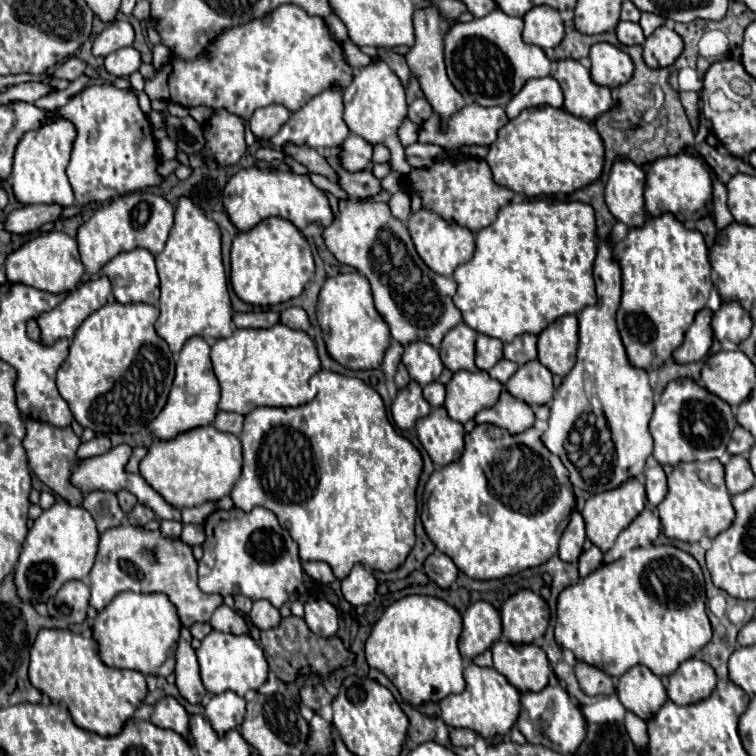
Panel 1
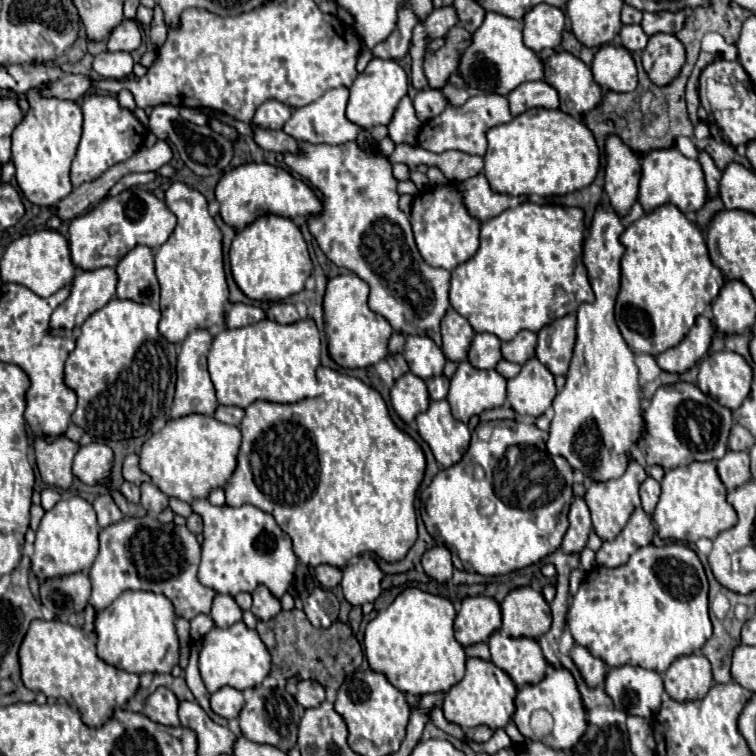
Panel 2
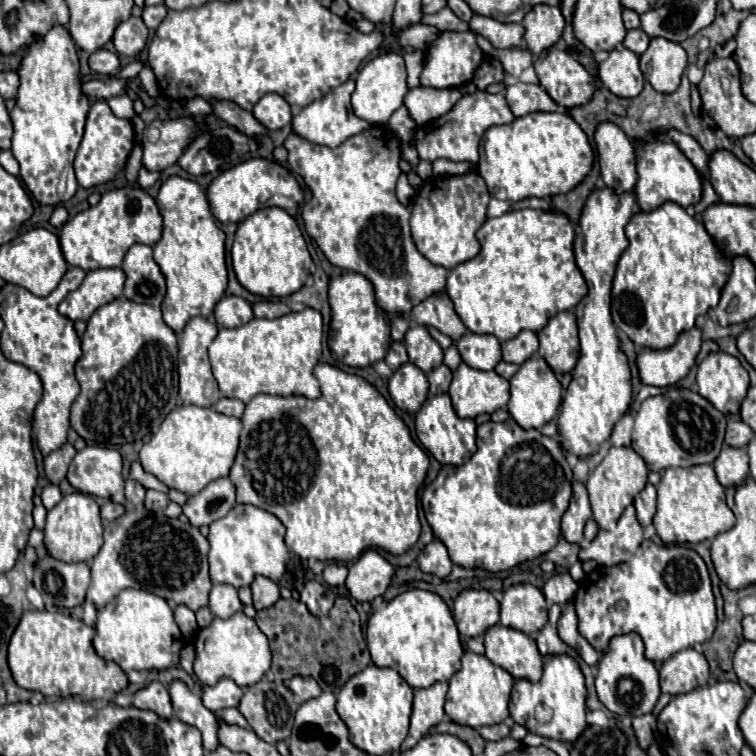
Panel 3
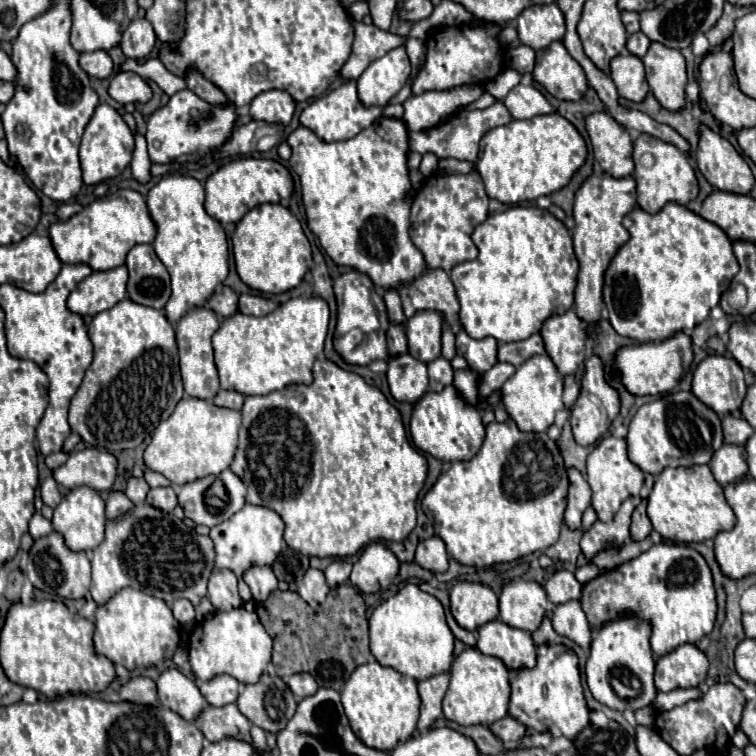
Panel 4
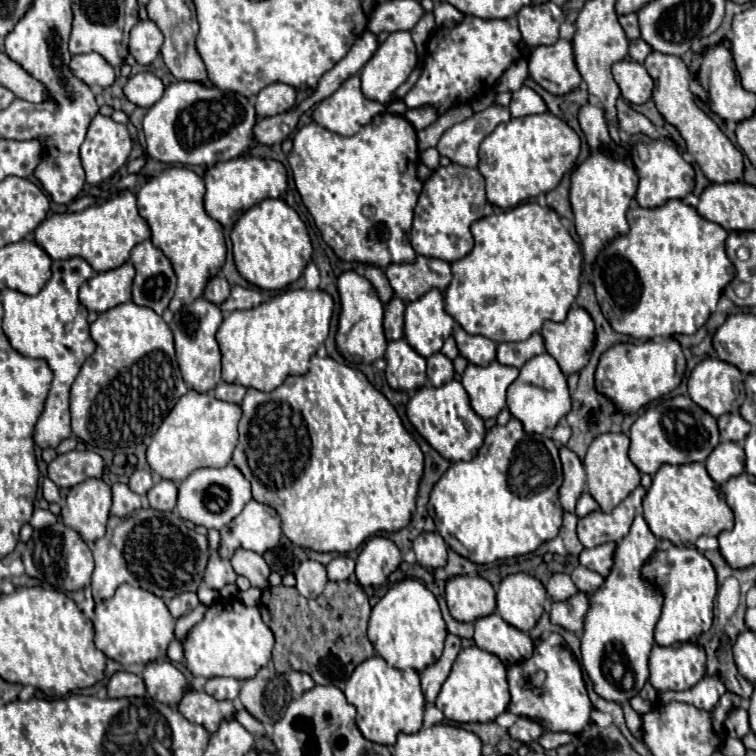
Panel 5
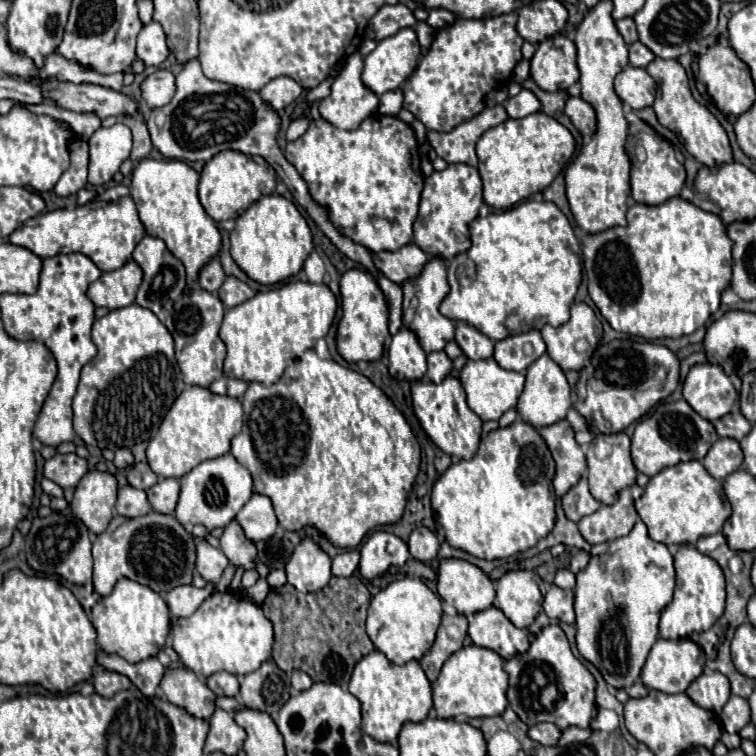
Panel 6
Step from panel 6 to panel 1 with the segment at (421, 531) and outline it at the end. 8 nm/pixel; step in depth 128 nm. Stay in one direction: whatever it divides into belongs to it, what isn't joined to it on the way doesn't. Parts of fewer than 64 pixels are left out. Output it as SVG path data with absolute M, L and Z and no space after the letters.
M434 552L426 558L424 562L424 572L428 574L430 580L434 580L440 588L448 588L450 584L454 584L456 576L458 576L458 568L456 564L442 552Z

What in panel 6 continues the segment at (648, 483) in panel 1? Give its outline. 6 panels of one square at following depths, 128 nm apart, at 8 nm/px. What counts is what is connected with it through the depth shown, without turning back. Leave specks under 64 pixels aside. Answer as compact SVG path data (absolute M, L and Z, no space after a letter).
M638 520L628 536L610 542L606 560L592 556L588 566L576 574L576 646L614 688L630 688L644 660L658 640L660 612L672 602L674 558L664 544L650 540L646 524Z

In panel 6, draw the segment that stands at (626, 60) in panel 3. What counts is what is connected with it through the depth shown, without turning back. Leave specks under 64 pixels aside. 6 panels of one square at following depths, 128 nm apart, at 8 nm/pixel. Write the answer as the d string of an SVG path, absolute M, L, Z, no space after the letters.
M630 64L616 76L614 88L620 100L632 106L634 110L652 106L658 90L656 82L652 80L652 76L648 76L644 68L632 68Z

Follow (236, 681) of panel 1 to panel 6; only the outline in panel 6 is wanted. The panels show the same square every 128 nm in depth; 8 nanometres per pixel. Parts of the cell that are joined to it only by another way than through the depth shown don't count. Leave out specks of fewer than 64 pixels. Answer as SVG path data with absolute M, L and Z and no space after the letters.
M214 592L210 594L194 614L178 618L170 630L172 648L180 656L182 664L202 680L218 670L232 674L248 674L260 668L272 652L272 622L264 616L262 608L238 592Z

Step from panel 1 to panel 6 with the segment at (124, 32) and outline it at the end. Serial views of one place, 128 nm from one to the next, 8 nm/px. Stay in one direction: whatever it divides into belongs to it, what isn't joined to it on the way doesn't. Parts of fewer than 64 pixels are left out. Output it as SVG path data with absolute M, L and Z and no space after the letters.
M152 22L140 30L136 56L140 60L144 60L144 64L162 64L170 56L170 48L166 44L166 34L160 24Z

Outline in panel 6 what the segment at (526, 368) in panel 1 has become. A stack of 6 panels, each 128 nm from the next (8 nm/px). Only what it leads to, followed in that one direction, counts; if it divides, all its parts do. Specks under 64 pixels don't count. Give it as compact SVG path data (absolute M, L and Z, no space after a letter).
M544 354L540 360L536 360L536 364L528 366L526 386L524 386L524 392L520 394L516 410L524 422L532 424L534 428L542 428L542 426L554 424L556 420L566 418L566 412L570 410L570 406L572 406L572 398L570 398L570 386L566 382L566 376L562 368L548 354Z

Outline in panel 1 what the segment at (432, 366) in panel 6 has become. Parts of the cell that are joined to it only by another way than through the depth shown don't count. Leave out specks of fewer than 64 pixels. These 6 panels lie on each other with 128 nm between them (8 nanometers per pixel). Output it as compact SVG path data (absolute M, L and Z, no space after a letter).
M432 382L428 386L424 386L424 398L428 400L428 404L432 408L438 408L444 404L444 396L446 396L446 390L444 390L444 384L440 382Z

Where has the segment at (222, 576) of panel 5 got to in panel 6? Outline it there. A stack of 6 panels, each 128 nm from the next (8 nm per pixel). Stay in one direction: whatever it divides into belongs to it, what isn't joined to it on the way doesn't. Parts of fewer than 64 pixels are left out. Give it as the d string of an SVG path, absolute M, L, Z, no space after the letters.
M196 538L196 570L206 582L218 582L226 566L228 558L222 550L210 546L206 540Z

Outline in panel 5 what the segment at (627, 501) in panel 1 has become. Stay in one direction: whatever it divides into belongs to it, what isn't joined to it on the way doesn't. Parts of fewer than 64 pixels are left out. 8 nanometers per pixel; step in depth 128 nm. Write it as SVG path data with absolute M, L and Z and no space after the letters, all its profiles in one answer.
M620 432L620 434L596 436L586 452L584 468L588 476L588 492L592 494L592 498L600 504L604 512L610 512L614 506L618 506L640 484L640 472L630 462L628 448L630 448L630 438Z

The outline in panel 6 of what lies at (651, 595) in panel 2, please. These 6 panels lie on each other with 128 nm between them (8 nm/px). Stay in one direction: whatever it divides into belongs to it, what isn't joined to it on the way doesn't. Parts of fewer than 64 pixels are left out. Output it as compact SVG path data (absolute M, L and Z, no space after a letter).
M684 544L674 552L674 568L676 568L674 600L664 608L660 618L660 636L668 640L690 638L696 632L708 630L722 616L726 606L724 572L716 560L698 552L696 546Z

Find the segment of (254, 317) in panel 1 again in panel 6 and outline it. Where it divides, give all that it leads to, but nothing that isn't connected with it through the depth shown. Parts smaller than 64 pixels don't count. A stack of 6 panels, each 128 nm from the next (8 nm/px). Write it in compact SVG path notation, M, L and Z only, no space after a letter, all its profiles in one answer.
M212 258L198 274L198 284L208 290L208 292L216 292L216 288L220 288L220 284L224 282L224 270L220 266L218 258Z

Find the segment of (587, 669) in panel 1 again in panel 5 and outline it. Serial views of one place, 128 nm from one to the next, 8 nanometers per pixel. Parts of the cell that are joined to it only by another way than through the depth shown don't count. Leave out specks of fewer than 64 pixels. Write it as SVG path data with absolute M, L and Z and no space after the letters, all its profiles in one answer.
M578 592L562 602L552 602L550 620L570 632L580 632L584 622L584 612L588 610L588 596L584 592Z

